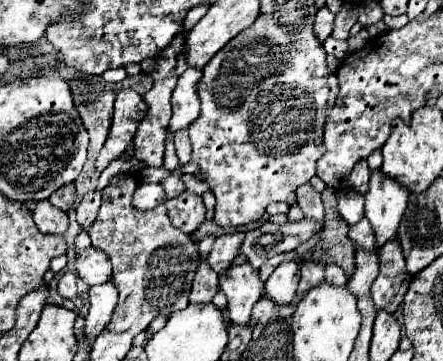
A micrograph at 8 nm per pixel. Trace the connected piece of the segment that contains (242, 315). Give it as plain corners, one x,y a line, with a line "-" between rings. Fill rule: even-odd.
248,263
234,265
220,275
220,289
228,299
230,321
246,325
254,303
264,295
264,283
260,281
258,271

